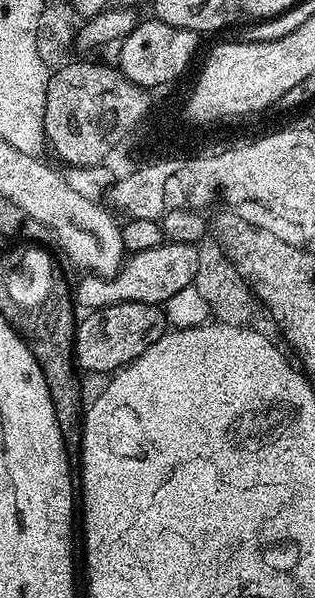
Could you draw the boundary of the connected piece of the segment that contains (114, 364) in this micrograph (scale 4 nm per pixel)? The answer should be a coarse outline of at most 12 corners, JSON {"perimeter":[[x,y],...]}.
{"perimeter":[[121,302],[75,329],[80,369],[127,367],[169,328],[164,309]]}

